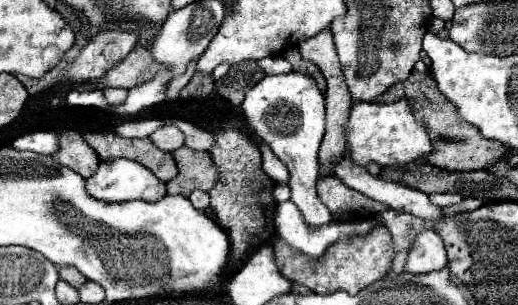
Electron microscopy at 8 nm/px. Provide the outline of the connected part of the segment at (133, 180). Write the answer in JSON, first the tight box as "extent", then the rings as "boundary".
{"extent":[87,159,165,201],"boundary":[[[113,159],[111,163],[101,163],[99,169],[87,179],[87,191],[95,199],[101,201],[131,201],[131,199],[141,199],[141,201],[159,201],[165,191],[163,183],[157,183],[159,179],[141,163],[131,161],[131,159]]]}

